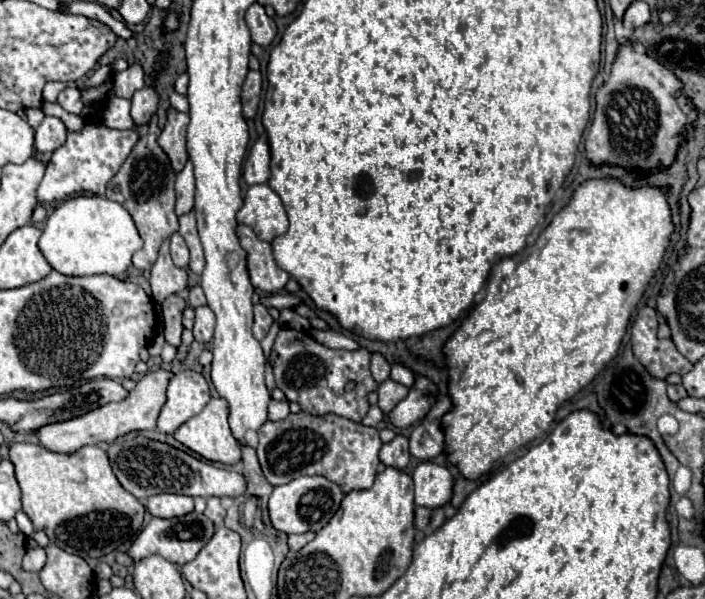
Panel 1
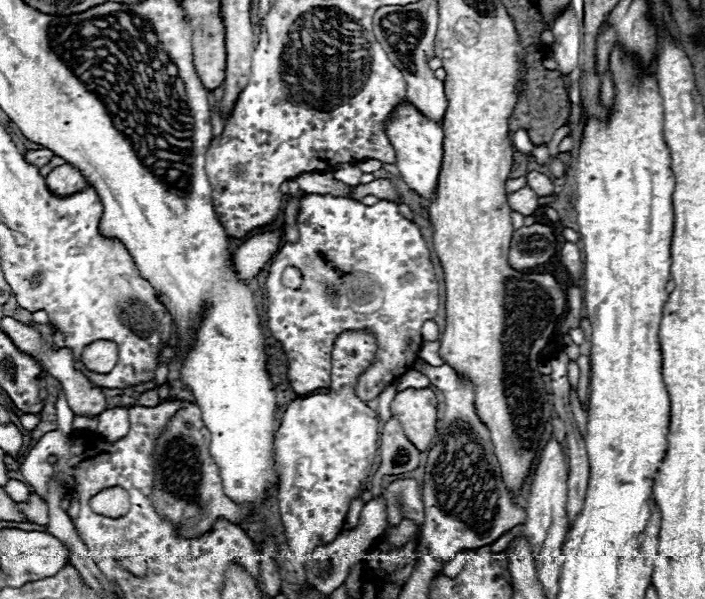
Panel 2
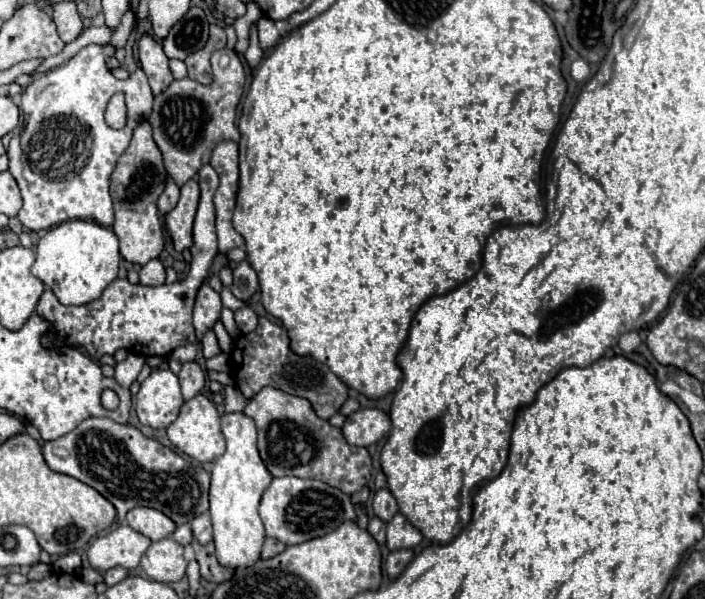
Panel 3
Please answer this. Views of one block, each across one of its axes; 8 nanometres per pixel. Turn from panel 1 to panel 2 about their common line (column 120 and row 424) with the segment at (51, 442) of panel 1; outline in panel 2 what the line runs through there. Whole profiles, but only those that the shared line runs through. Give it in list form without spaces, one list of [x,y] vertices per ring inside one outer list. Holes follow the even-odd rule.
[[[408,388],[392,400],[392,416],[398,418],[404,434],[420,452],[436,438],[436,406],[436,394],[430,388]]]

